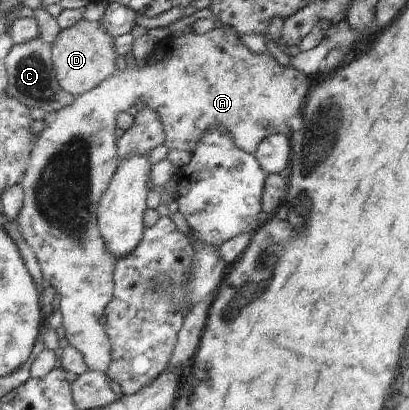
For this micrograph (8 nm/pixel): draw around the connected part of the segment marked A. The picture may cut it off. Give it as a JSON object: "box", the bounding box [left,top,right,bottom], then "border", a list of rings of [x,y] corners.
{"box":[17,28,309,375],"border":[[[214,28],[205,34],[192,31],[180,37],[166,37],[157,43],[146,65],[130,60],[123,71],[116,70],[110,79],[96,89],[78,96],[70,107],[46,113],[43,118],[45,126],[30,158],[29,170],[22,179],[24,207],[17,222],[24,239],[40,260],[44,279],[59,295],[65,338],[70,346],[82,352],[90,371],[108,375],[108,365],[113,362],[113,345],[98,320],[105,315],[106,307],[114,299],[114,278],[119,260],[110,253],[110,247],[106,247],[96,213],[120,163],[120,158],[114,159],[114,133],[118,115],[124,111],[128,113],[132,107],[142,109],[145,106],[156,111],[164,125],[164,145],[169,150],[178,149],[192,154],[210,127],[224,125],[238,147],[255,154],[258,146],[271,135],[284,134],[290,137],[290,119],[301,115],[309,98],[308,93],[308,74],[296,68],[282,67],[272,55],[256,55],[246,47],[238,34]]]}

